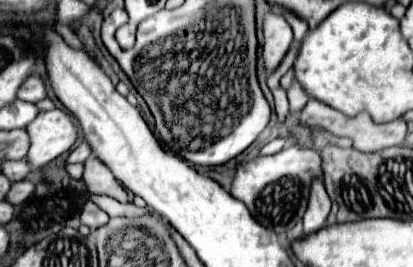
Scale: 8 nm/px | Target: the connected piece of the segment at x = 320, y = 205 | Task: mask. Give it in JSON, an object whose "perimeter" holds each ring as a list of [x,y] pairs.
{"perimeter":[[[315,179],[313,187],[311,187],[311,197],[309,197],[309,207],[305,211],[303,217],[303,227],[305,227],[305,235],[313,235],[319,229],[323,229],[327,223],[327,215],[331,211],[331,199],[325,193],[323,181]]]}

